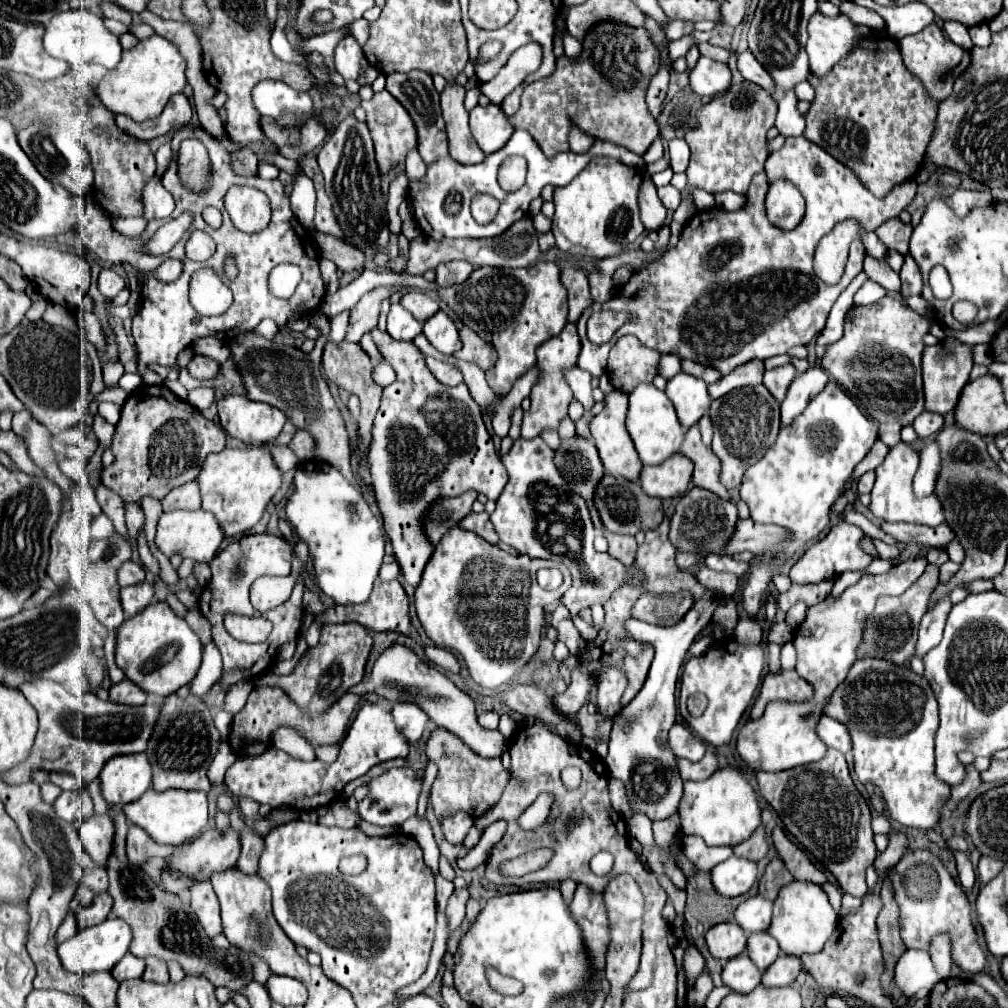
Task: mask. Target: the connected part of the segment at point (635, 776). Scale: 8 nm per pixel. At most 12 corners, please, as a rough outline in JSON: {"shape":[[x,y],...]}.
{"shape":[[724,598],[674,626],[628,620],[654,646],[644,688],[612,718],[606,768],[650,820],[678,812],[668,748],[684,656]]}

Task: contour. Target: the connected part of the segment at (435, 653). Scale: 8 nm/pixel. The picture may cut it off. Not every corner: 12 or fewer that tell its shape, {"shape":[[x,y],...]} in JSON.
{"shape":[[427,646],[424,653],[432,664],[454,674],[461,666],[452,652]]}

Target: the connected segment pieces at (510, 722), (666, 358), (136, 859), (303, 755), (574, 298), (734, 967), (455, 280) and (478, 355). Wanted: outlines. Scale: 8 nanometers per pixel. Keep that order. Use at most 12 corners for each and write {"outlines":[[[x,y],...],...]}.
{"outlines":[[[512,716],[500,718],[498,732],[508,740],[518,724]],[[664,354],[658,374],[670,380],[682,370],[680,356]],[[132,824],[126,852],[132,864],[152,856],[170,856],[174,846],[154,842],[142,828]],[[280,728],[272,744],[298,760],[314,760],[314,748],[296,732]],[[566,268],[560,280],[568,290],[568,322],[576,323],[592,304],[588,278]],[[746,954],[724,964],[722,982],[748,994],[762,982],[762,972]],[[446,262],[436,268],[436,284],[450,288],[468,280],[474,266]],[[462,326],[464,346],[456,358],[476,362],[488,370],[496,350],[472,328]]]}

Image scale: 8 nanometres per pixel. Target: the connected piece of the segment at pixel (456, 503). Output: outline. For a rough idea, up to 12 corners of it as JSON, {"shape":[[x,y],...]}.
{"shape":[[478,492],[438,498],[422,518],[436,546],[468,516]]}

